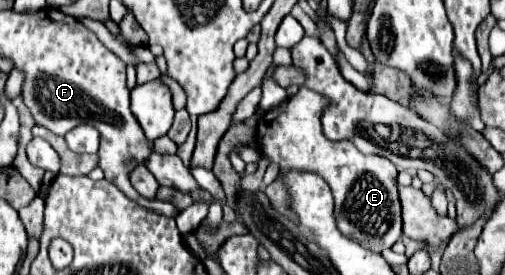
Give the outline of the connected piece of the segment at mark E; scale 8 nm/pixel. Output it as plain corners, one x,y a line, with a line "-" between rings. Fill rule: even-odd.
300,87
294,97
288,97
286,103
262,115
256,129
256,143
272,163
280,167
280,175
266,187
266,195
272,207
291,221
297,222
297,216
286,199
284,175
286,171
312,171
324,177
330,185
336,205
336,227
342,235
366,247
372,253
382,253
392,247
402,235
400,219
400,201
396,191
396,167
378,155
362,155
352,143
340,141
332,143
322,135
320,111
328,99
322,95

